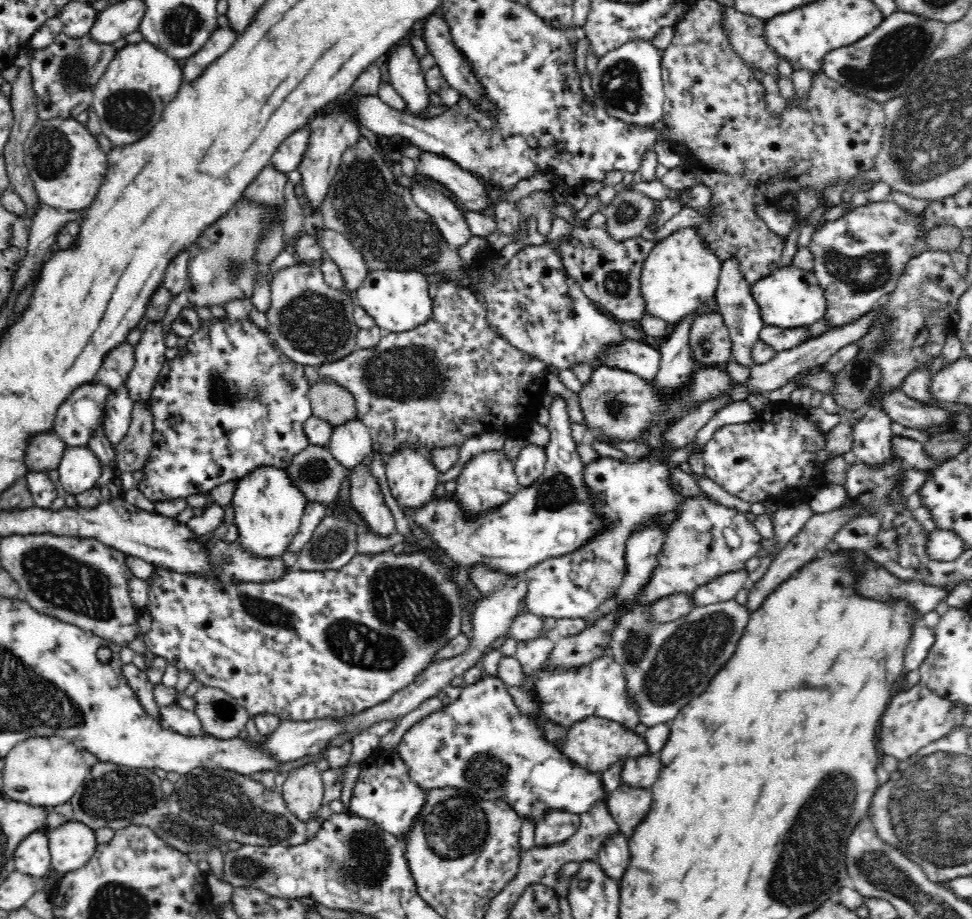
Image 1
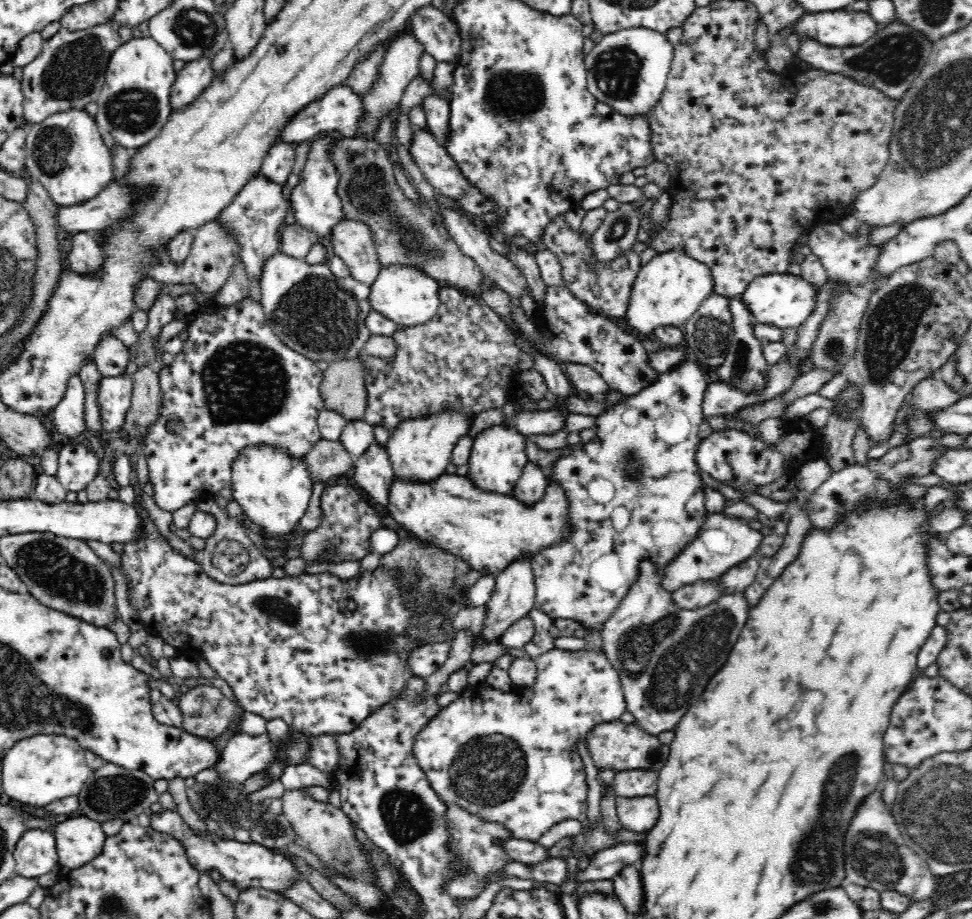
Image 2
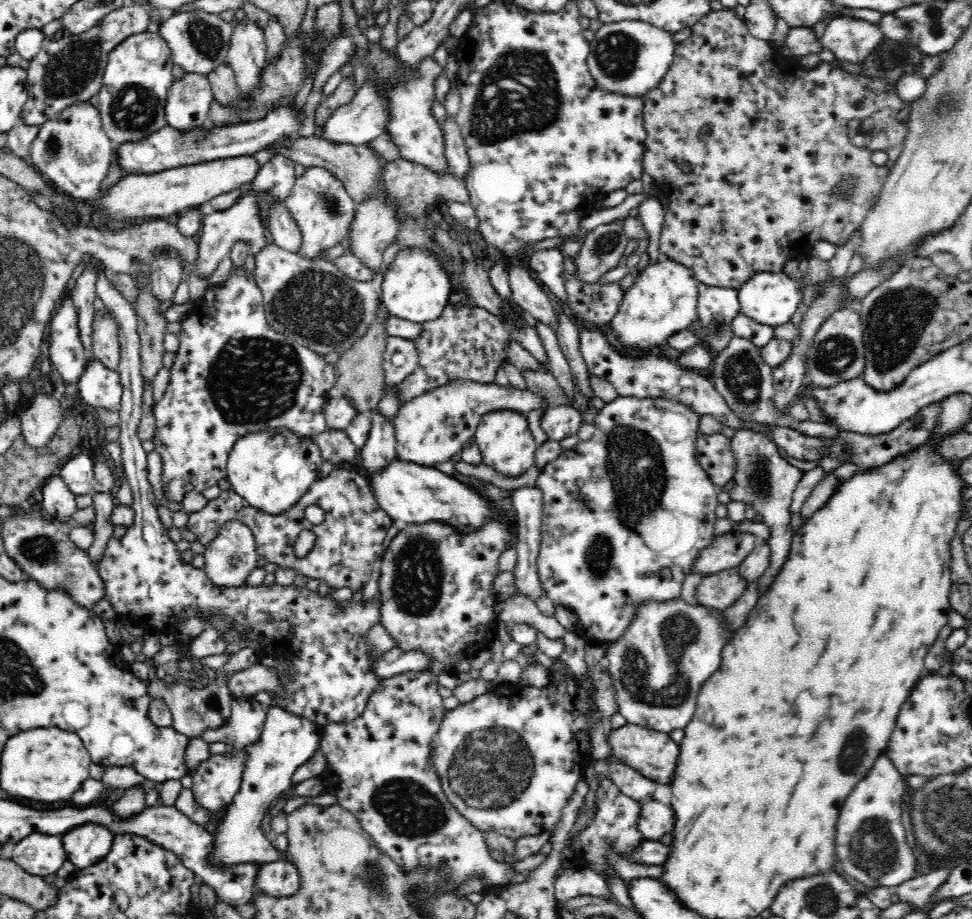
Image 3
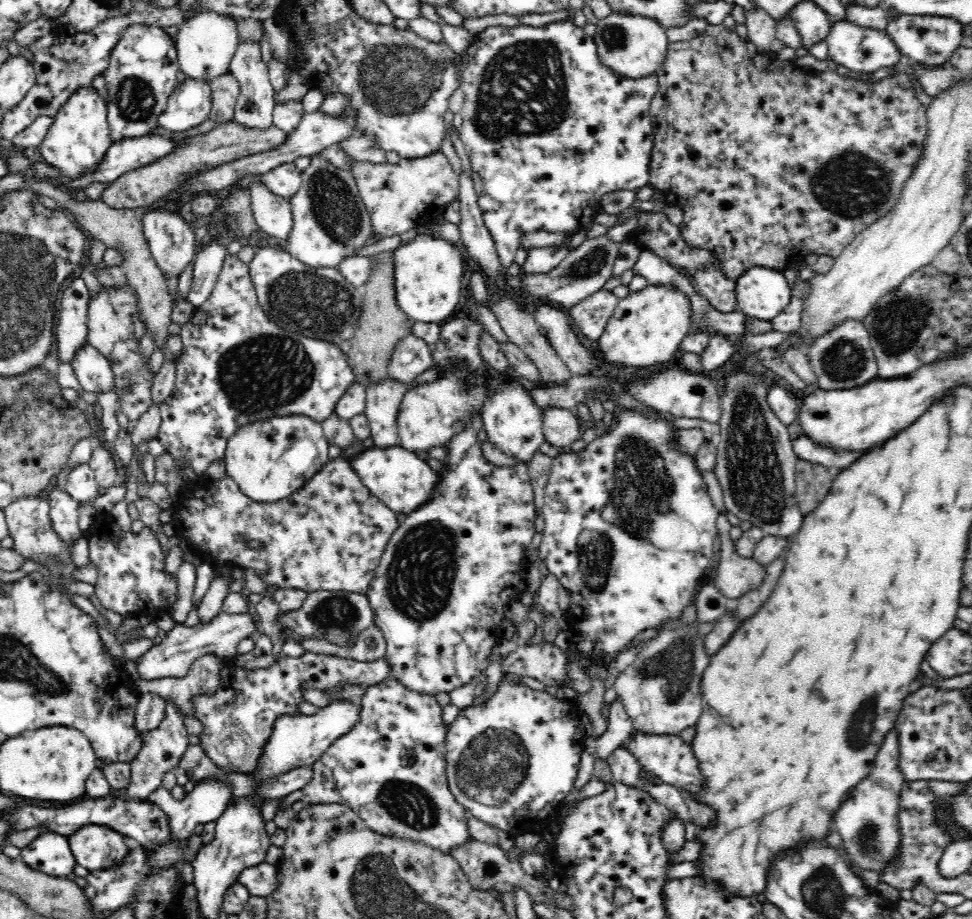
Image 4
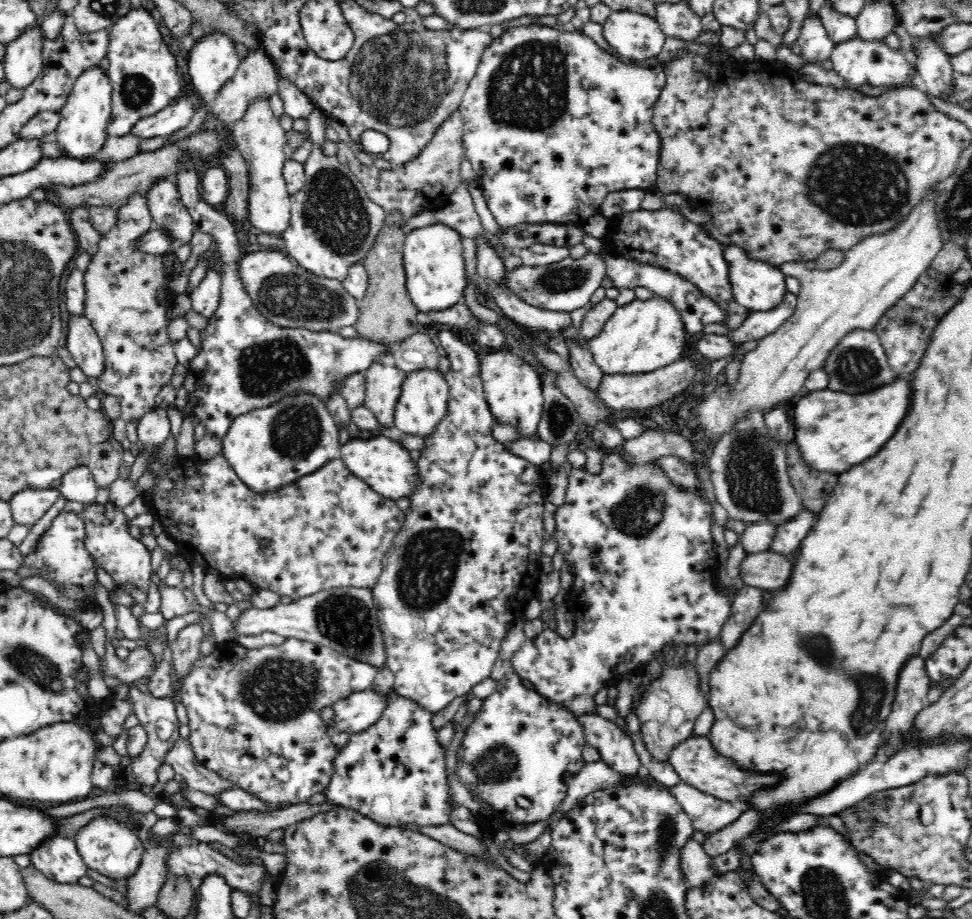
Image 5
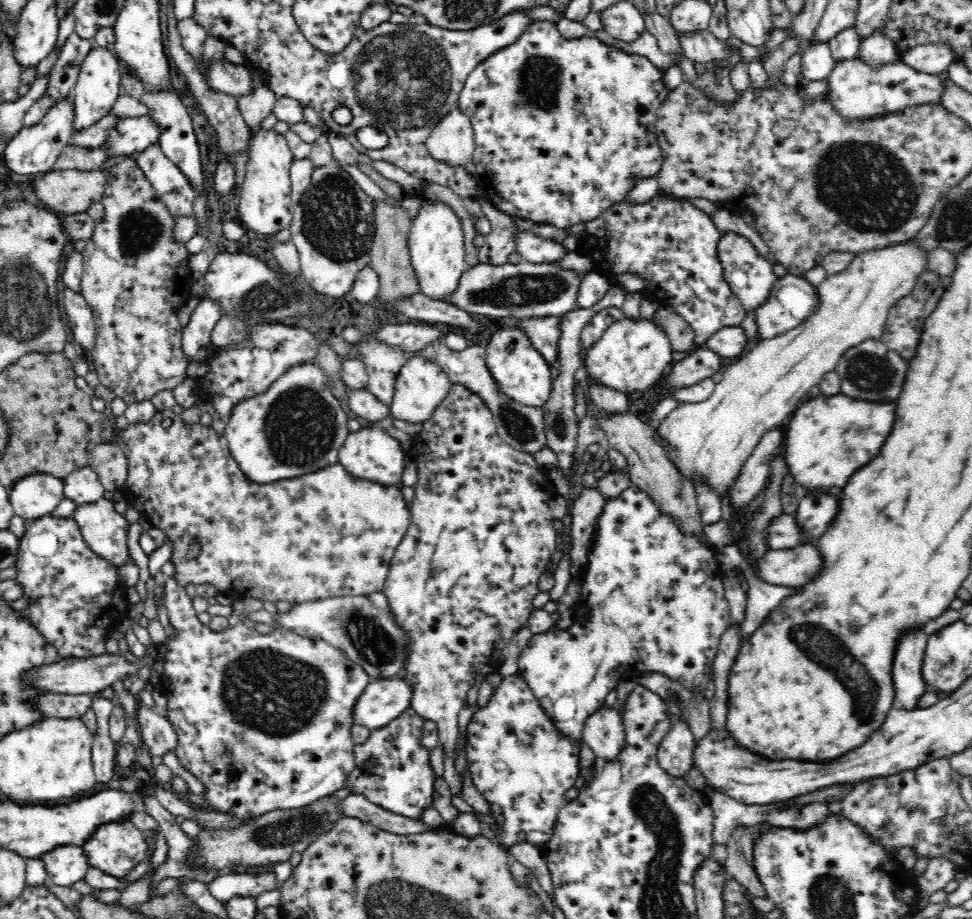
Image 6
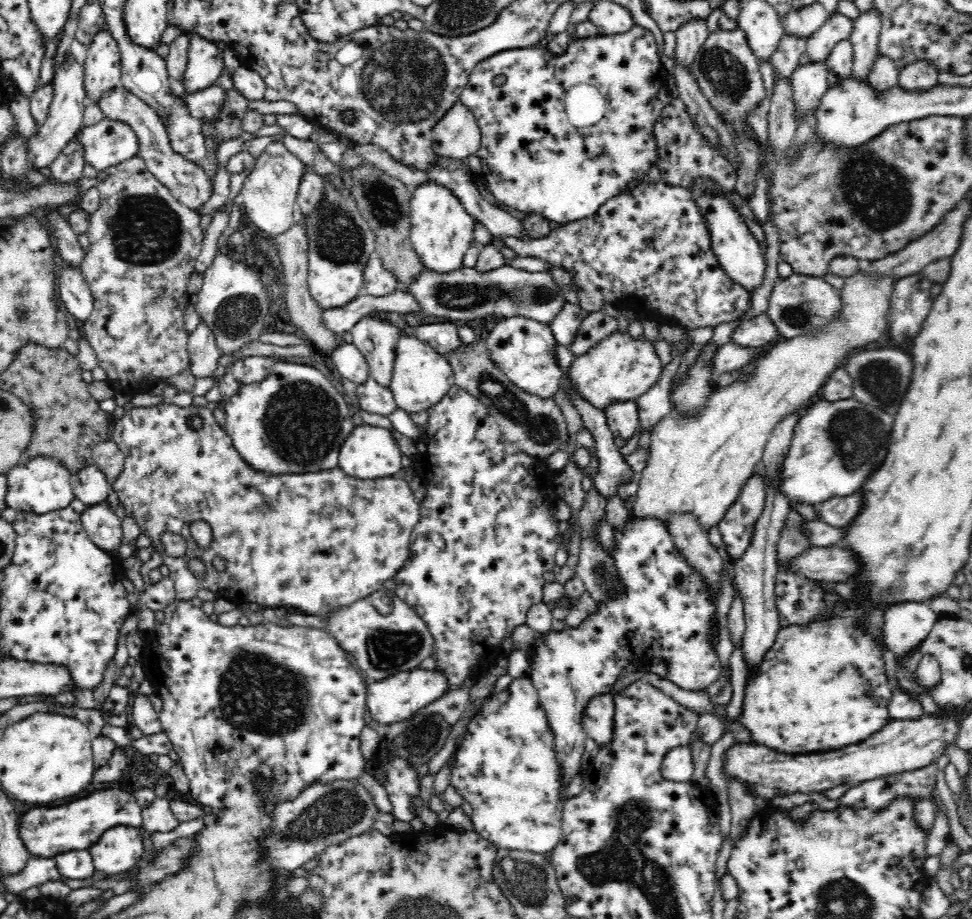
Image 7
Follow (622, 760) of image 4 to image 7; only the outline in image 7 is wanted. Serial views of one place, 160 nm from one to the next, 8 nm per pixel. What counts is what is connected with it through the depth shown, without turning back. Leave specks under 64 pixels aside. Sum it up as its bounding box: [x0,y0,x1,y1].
[581,690,615,746]

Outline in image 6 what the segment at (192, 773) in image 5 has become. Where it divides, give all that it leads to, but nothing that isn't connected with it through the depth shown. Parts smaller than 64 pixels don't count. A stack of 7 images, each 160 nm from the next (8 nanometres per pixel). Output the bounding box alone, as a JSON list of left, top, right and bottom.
[136,701,176,757]

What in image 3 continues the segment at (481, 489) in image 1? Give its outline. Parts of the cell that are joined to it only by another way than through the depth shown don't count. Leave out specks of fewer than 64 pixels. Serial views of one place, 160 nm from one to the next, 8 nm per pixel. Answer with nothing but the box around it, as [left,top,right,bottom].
[474,408,539,476]

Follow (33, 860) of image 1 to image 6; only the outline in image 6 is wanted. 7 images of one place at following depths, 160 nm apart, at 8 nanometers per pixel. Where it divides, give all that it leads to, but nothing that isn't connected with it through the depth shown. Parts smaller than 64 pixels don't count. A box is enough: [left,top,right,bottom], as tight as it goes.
[40,848,91,887]

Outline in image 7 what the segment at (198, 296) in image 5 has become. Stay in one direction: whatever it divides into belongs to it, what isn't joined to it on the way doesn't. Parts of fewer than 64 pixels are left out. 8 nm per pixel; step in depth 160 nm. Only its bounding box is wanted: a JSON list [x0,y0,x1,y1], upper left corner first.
[187,321,223,378]

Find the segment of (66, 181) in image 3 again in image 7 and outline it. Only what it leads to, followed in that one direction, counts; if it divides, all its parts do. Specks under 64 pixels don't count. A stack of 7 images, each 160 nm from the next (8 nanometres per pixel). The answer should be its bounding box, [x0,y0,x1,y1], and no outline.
[84,30,121,102]

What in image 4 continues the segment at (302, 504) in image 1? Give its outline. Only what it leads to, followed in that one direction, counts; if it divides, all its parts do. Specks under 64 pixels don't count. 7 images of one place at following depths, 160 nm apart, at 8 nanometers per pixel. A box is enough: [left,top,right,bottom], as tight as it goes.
[223,414,329,501]

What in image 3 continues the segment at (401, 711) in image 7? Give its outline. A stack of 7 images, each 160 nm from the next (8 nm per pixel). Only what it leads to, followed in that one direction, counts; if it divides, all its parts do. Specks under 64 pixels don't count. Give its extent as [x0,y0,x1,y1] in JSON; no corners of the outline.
[208,705,325,869]

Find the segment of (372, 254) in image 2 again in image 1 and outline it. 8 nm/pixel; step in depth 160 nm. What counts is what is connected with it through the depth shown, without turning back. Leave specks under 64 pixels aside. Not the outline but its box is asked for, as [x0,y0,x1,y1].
[321,229,372,292]

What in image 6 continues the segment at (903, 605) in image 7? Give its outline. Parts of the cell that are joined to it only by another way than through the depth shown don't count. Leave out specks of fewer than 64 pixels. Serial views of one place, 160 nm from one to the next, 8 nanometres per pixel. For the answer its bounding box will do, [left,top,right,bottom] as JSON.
[891,623,928,709]

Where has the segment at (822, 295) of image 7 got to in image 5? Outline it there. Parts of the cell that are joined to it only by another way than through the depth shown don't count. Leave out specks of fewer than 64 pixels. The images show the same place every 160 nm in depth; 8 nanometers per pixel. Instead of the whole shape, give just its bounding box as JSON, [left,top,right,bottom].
[730,290,798,346]

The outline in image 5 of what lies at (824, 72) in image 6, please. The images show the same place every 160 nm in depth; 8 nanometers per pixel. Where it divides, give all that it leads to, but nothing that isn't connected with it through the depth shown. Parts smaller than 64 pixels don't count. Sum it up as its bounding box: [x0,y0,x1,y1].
[798,14,834,64]

